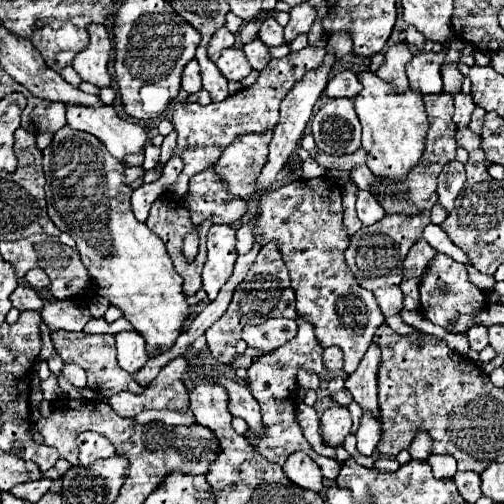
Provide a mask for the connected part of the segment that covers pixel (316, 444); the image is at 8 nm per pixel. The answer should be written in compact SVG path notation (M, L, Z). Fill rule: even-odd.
M303 402L297 404L297 422L303 428L303 434L305 434L307 442L311 444L311 448L317 454L334 458L336 450L323 444L323 438L321 438L321 432L319 432L319 416L317 416L317 412L311 406L307 406Z

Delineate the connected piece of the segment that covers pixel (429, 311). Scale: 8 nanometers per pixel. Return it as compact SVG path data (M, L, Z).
M437 254L425 274L421 276L419 282L419 294L421 294L421 312L425 314L425 318L429 318L433 324L443 326L443 328L451 328L451 320L457 314L475 314L485 306L485 294L467 280L465 276L465 266L455 262L453 258L445 256L445 254Z

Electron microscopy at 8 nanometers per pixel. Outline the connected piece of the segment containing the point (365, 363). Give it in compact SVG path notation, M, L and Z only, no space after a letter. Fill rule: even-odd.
M371 344L365 352L359 368L345 380L345 388L351 392L353 400L361 406L361 410L373 410L377 418L381 418L379 402L377 402L377 368L381 364L381 350L377 344Z

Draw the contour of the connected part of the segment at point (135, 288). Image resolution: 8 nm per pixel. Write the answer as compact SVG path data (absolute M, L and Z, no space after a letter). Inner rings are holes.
M63 126L59 132L55 132L53 142L43 150L43 170L47 178L45 188L49 218L61 232L69 232L77 242L81 260L97 282L97 294L117 306L123 312L123 318L131 322L133 330L143 334L147 342L145 350L149 356L171 350L183 330L185 320L189 318L189 304L185 302L183 280L175 272L165 246L161 244L161 238L157 238L145 224L135 220L129 204L133 190L123 184L125 168L121 166L121 162L117 162L117 158L113 158L105 150L105 146L101 146L99 138Z

